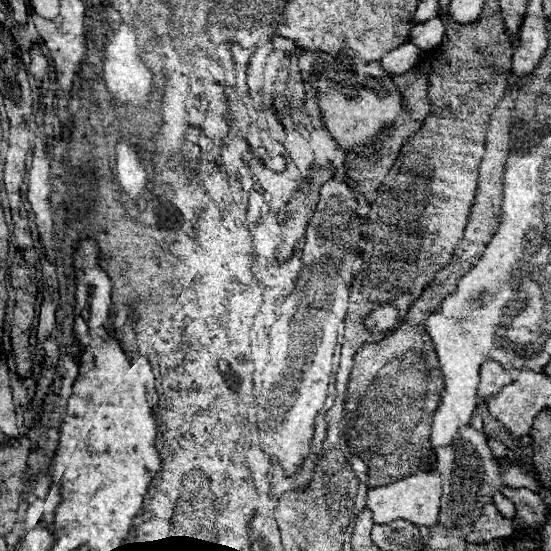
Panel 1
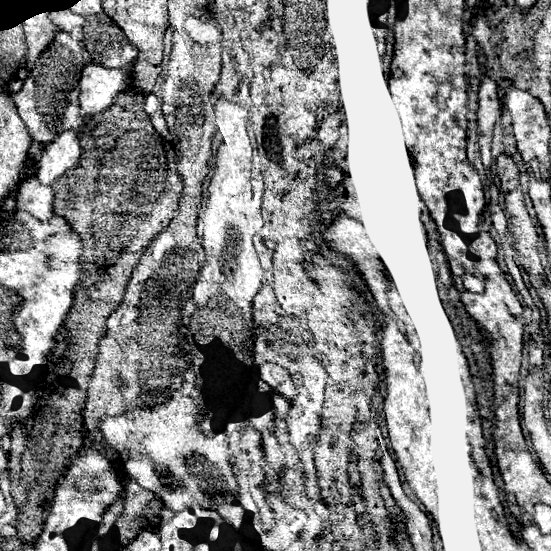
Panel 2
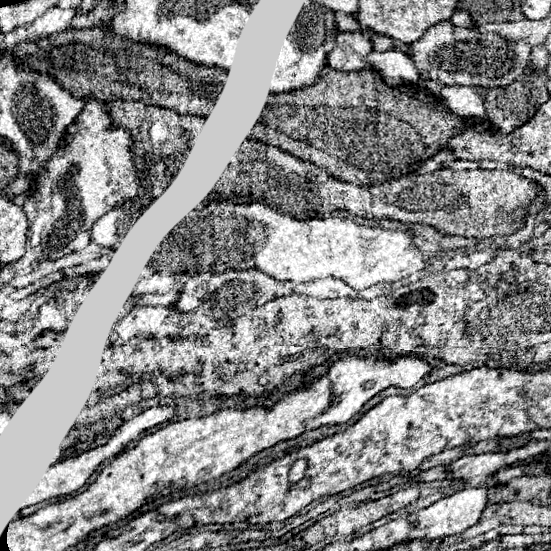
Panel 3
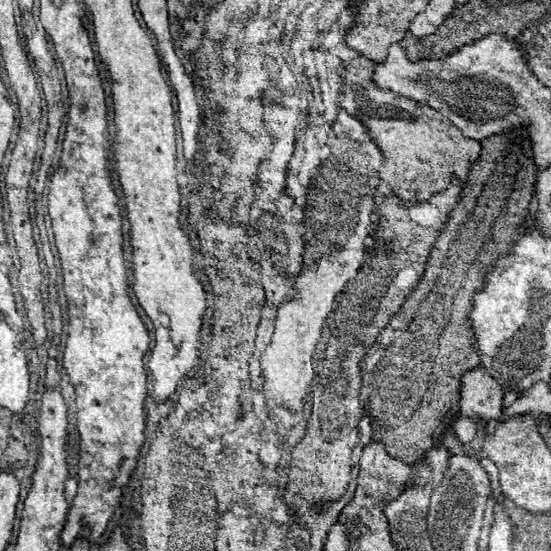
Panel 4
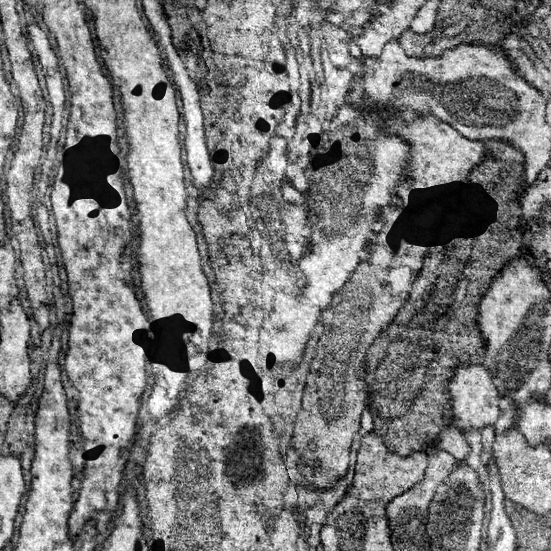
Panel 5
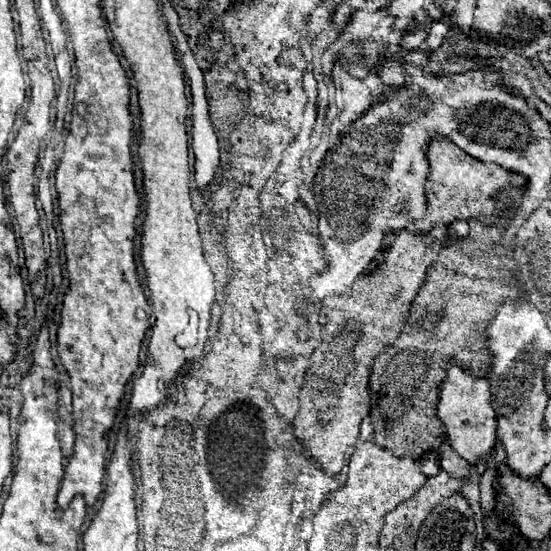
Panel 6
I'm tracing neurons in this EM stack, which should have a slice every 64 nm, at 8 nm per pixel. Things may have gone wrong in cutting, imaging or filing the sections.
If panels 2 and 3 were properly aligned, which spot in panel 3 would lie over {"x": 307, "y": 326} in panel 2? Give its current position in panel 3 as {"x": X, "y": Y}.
{"x": 247, "y": 325}

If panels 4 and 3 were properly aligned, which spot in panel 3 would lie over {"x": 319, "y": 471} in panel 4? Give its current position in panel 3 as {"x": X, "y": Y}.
{"x": 480, "y": 201}

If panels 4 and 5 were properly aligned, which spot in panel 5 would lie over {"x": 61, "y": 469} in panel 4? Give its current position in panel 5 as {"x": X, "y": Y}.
{"x": 64, "y": 468}

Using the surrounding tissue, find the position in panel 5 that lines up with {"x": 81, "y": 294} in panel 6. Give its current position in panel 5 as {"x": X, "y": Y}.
{"x": 85, "y": 314}

